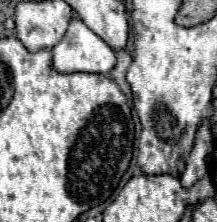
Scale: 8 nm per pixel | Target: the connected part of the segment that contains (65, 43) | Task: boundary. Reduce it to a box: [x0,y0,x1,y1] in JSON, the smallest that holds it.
[52,18,116,74]

